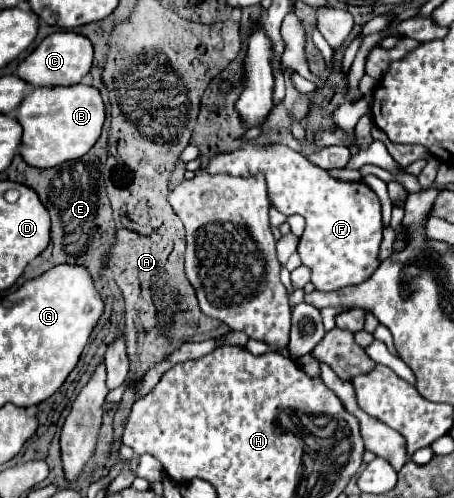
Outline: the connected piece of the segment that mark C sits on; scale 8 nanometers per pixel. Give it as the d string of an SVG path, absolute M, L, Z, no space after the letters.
M54 32L46 36L32 54L28 54L16 68L16 76L26 80L32 86L70 86L82 82L90 72L94 62L92 42L76 32Z

